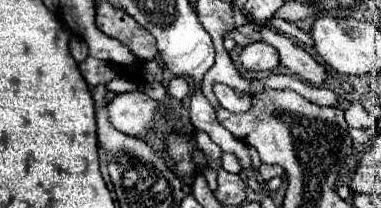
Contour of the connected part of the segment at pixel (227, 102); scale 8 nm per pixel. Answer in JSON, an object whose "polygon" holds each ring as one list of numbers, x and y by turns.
{"polygon":[[219,83,213,85,213,91,215,91,215,97,219,99,221,107,231,113,247,113,253,107,249,93,243,93,243,91,237,91,227,85,219,85]]}

